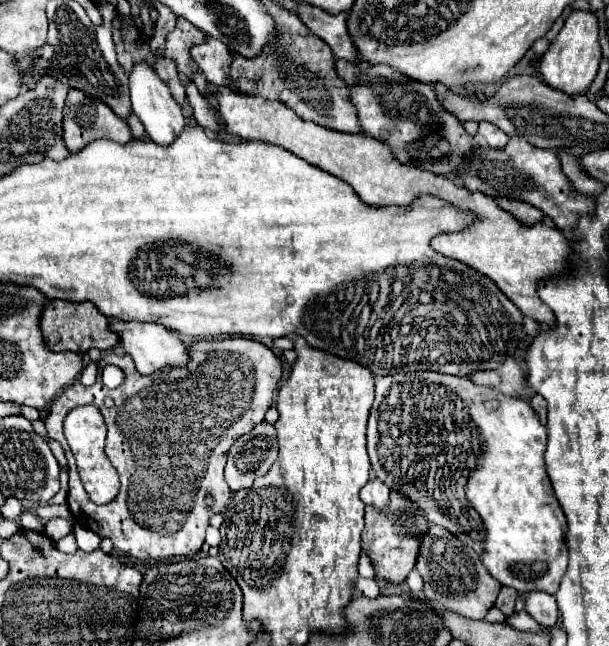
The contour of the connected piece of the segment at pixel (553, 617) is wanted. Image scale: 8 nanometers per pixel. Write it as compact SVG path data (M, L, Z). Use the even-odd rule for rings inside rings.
M544 592L526 594L524 610L544 628L552 628L558 622L558 604L552 594L544 594Z

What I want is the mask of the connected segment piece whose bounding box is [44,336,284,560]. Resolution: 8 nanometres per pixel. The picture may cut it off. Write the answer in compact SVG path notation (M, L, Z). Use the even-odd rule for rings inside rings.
M228 336L220 340L198 340L192 342L192 366L186 368L170 368L168 372L160 372L154 376L140 376L134 370L134 362L126 354L106 354L98 362L98 380L94 386L84 386L82 382L74 382L68 386L60 398L54 400L48 416L46 416L46 430L48 436L58 440L68 458L68 474L70 474L70 488L68 488L68 504L72 508L72 516L88 530L96 532L100 538L110 538L114 548L138 558L138 560L161 560L172 557L186 557L196 554L204 544L204 530L208 528L208 520L212 514L222 512L230 498L230 488L224 480L224 466L228 448L246 432L250 432L258 422L264 420L266 410L274 402L274 392L278 380L282 378L282 362L280 358L264 344L242 338L242 336ZM114 364L124 372L124 384L116 390L108 390L102 384L100 372L104 366ZM112 396L114 406L106 408L104 398ZM82 404L94 404L100 408L104 422L108 426L106 438L106 456L112 466L118 470L122 488L114 502L104 506L96 506L84 486L80 484L76 460L70 448L66 446L66 438L62 432L62 422L66 414ZM206 496L214 498L214 506L206 506Z

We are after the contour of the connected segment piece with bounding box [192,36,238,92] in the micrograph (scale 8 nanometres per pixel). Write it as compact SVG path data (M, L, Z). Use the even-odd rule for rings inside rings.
M208 36L208 40L204 44L198 44L192 48L192 58L200 66L200 70L206 74L210 84L226 86L226 88L238 92L238 88L232 84L230 74L228 74L230 64L232 64L232 54L226 44Z

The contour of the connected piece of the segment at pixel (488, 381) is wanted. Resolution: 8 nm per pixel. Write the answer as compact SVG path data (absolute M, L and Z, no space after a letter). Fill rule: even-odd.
M484 370L484 372L472 372L472 374L468 374L468 378L474 382L474 384L480 384L480 386L500 386L500 376L496 374L496 372L488 372L488 370Z

